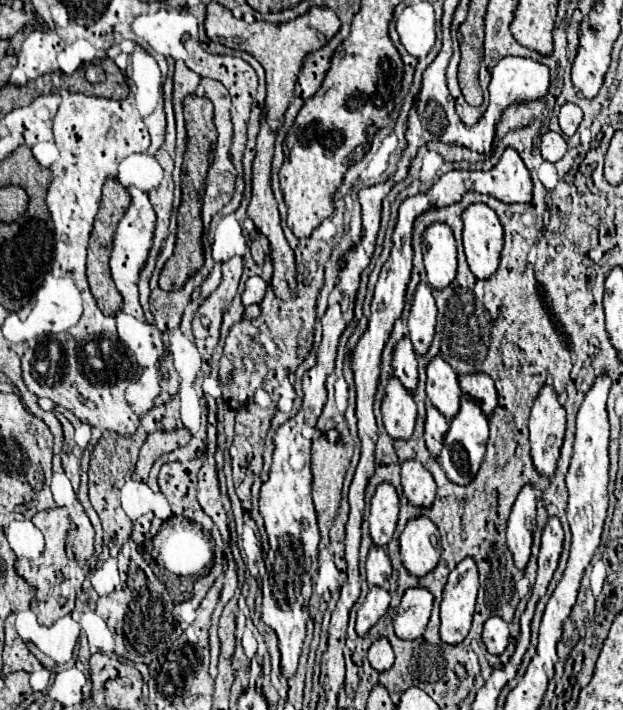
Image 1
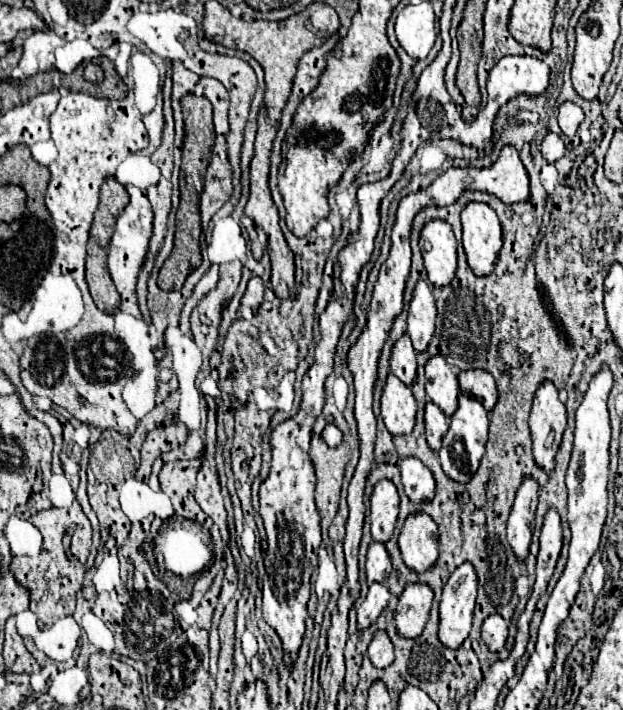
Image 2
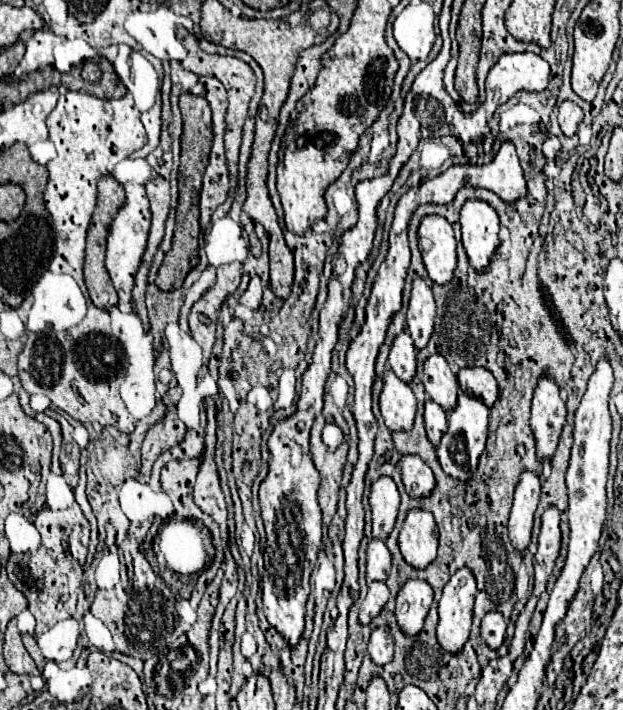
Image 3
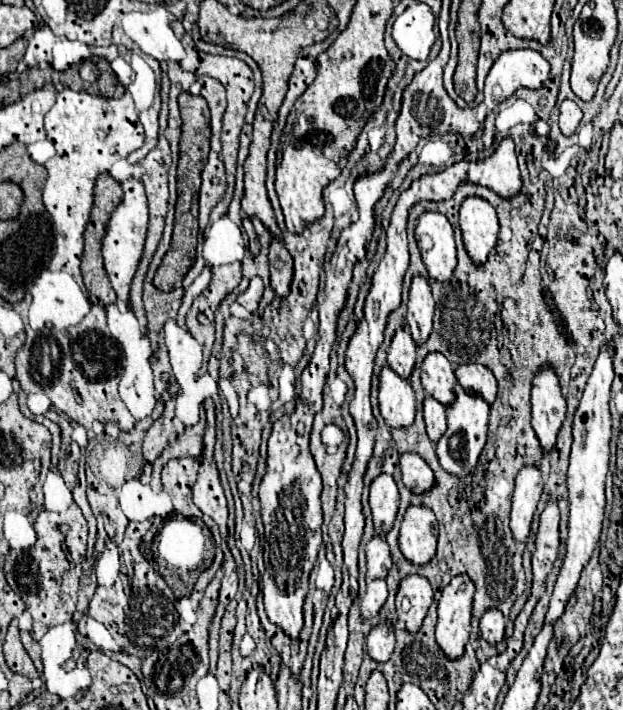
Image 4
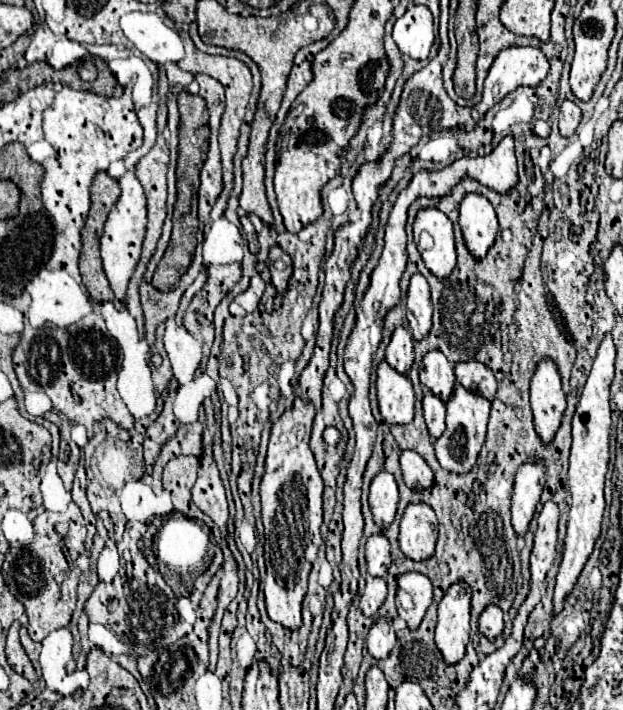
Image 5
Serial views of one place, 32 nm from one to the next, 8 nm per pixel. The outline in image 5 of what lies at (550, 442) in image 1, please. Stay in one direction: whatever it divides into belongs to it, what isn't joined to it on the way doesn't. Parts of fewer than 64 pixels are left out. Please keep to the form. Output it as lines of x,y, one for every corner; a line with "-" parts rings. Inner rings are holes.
542,360
532,376
530,402
534,412
534,428
544,444
554,440
556,430
566,408
566,396
562,392
560,374
552,360

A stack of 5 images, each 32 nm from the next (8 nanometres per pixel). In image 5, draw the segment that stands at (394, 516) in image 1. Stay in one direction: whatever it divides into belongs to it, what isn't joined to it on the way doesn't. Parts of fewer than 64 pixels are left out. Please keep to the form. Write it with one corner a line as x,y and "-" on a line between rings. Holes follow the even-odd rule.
380,472
370,484
370,508
380,530
390,528
398,508
398,486
390,472

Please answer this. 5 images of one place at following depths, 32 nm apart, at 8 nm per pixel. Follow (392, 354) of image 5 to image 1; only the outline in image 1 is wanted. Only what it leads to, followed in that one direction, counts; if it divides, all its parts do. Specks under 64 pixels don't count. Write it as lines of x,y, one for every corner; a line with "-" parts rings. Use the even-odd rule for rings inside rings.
402,338
394,350
394,360
392,360
394,376
404,384
404,388
414,394
418,386
418,362
412,350
412,342
408,338

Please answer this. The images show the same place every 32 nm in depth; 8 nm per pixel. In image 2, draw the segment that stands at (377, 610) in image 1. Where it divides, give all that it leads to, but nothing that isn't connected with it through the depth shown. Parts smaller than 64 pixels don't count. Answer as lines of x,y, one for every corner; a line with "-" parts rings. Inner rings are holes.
370,584
368,596
364,598
362,606
358,608
358,632
366,630
370,624
376,622
376,618
384,612
384,608
388,606
390,600
390,592
384,584

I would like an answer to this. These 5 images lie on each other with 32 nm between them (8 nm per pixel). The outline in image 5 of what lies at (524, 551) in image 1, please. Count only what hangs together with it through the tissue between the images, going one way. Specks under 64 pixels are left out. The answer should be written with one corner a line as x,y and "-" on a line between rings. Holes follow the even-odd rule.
532,460
520,466
512,494
512,528
518,538
524,538
528,532
536,504
544,490
544,482
542,460

